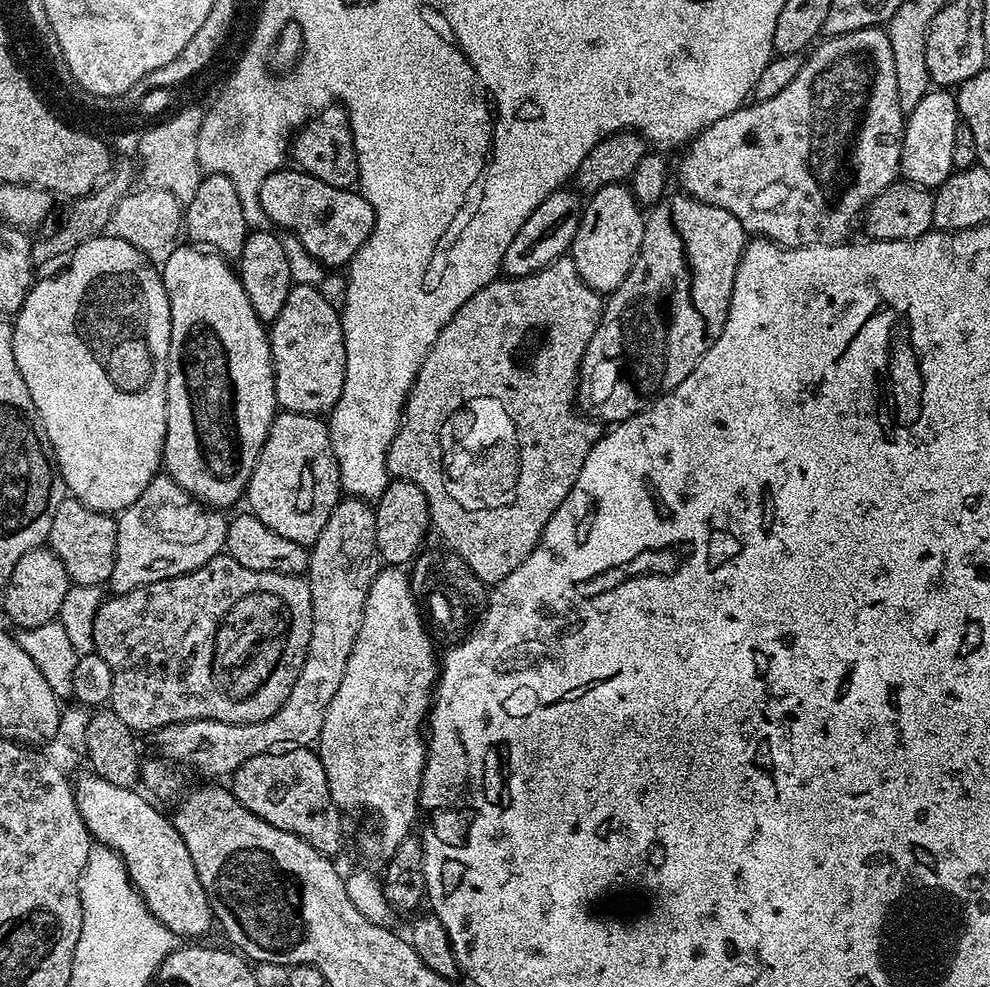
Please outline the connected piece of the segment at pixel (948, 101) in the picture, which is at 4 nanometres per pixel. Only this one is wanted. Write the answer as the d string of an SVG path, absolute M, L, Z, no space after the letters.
M939 86L933 87L914 110L907 113L904 122L904 141L900 155L900 170L903 179L910 184L935 190L946 178L952 175L954 136L957 125L961 123L956 110L956 97L951 91Z

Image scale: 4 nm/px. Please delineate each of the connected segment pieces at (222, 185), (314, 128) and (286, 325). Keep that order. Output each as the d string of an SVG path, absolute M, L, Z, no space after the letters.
M217 172L207 173L201 179L193 200L183 209L182 228L186 236L188 232L193 245L203 246L225 258L240 257L250 229L238 190L234 190L234 182Z
M333 106L323 108L322 111L312 117L303 128L299 129L290 140L290 156L294 161L295 167L299 171L310 174L318 178L318 182L326 182L326 186L338 186L339 188L355 189L360 175L358 174L358 154L354 150L354 134L350 130L350 118L345 108Z
M297 283L286 298L286 306L282 306L282 314L270 326L270 343L277 405L283 411L307 416L331 413L346 382L346 346L337 305L332 305L314 285Z

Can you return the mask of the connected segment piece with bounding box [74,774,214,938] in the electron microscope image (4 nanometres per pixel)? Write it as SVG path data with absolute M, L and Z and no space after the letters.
M93 774L88 778L77 779L74 791L78 814L82 814L93 841L119 854L145 906L177 937L206 935L214 928L212 907L202 882L198 882L194 858L190 858L190 850L186 850L186 842L171 819L163 816L147 795L139 796L131 787L119 788Z

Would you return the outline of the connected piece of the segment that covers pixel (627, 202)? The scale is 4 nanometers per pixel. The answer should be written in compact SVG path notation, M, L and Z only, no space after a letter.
M627 183L602 186L587 197L570 255L582 282L601 294L611 294L630 274L644 237L645 213Z

